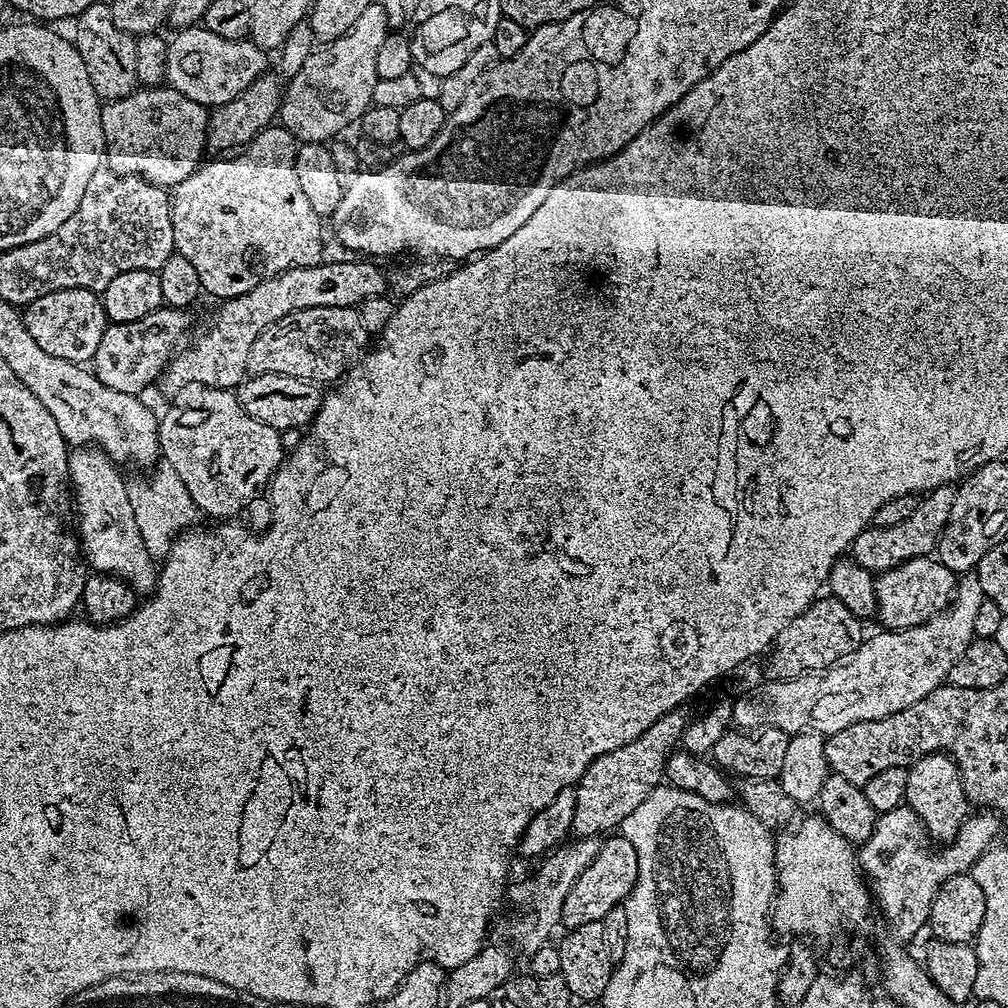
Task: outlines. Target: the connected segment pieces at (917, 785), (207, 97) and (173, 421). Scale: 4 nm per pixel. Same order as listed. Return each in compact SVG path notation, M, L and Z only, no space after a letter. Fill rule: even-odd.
M944 752L918 758L908 768L904 798L907 807L913 808L924 823L925 832L936 842L953 840L970 815L970 801L960 780L958 766Z
M203 26L182 28L175 35L168 40L167 83L175 92L181 92L209 110L230 102L230 98L238 98L246 86L269 71L269 53L257 47L251 39L222 38Z
M190 382L186 386L179 388L175 391L176 402L169 406L165 410L164 416L159 417L158 427L160 429L160 454L163 463L168 463L171 473L179 478L186 490L190 493L190 498L194 499L195 506L203 515L210 515L214 517L214 520L230 520L236 515L248 502L248 499L254 498L258 495L262 496L263 492L267 489L267 486L271 483L273 474L280 468L281 462L286 455L286 447L282 440L283 435L274 430L272 426L268 426L264 422L260 422L256 418L252 418L246 414L246 410L242 409L241 403L238 402L235 393L231 389L224 388L205 388L204 384Z

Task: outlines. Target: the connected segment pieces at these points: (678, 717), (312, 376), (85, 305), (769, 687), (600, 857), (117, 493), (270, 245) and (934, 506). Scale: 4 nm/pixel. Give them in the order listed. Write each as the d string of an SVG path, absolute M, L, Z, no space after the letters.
M677 710L658 718L658 722L654 722L648 732L634 738L634 742L626 742L626 746L618 746L618 750L610 750L610 754L602 754L602 758L594 758L594 762L590 762L583 778L575 785L572 832L577 837L600 838L619 829L620 823L629 814L634 814L635 808L641 802L646 802L654 789L661 787L666 762L677 751L684 728L690 721L682 713Z
M303 308L271 324L254 340L247 358L248 372L251 375L286 374L311 383L333 383L359 361L369 344L370 334L365 330L356 308Z
M85 288L42 294L42 298L27 304L22 315L30 338L34 338L34 342L38 342L38 346L42 346L46 354L54 358L66 358L81 366L92 361L94 350L98 350L98 342L102 342L102 334L110 323L104 313L103 299Z
M961 575L952 603L932 620L913 628L880 630L877 636L869 635L851 656L830 665L823 672L764 682L761 688L734 701L731 723L740 730L759 730L767 726L789 734L831 734L846 730L846 726L854 722L898 714L898 710L922 702L926 694L947 681L950 666L962 658L966 646L970 646L976 636L974 618L984 600L984 591L976 575Z
M609 835L601 843L600 852L590 862L590 866L586 866L586 870L582 871L581 876L570 887L562 905L560 924L569 930L586 923L602 921L610 910L623 905L634 890L637 878L638 854L634 854L634 846L630 846L630 842L626 842L622 835Z
M76 446L69 451L68 474L74 501L74 520L78 525L78 539L89 569L100 574L116 576L123 584L130 585L133 592L137 594L148 594L156 587L158 564L150 554L150 550L146 550L146 542L142 542L142 534L138 534L138 522L134 522L134 506L130 506L129 481L124 480L120 472L123 471L98 448Z
M269 126L263 128L258 135L253 138L243 148L227 158L212 158L212 160L203 163L197 168L190 178L186 178L182 183L177 184L171 189L170 199L172 201L172 225L174 226L174 242L176 243L176 252L186 258L194 265L194 271L198 274L198 282L205 293L212 296L220 296L221 301L231 300L233 296L246 294L258 282L262 282L268 276L277 276L280 272L285 272L291 268L309 268L315 264L321 263L324 252L324 232L320 229L322 217L310 206L310 201L306 199L306 193L302 191L302 185L298 182L298 170L296 169L296 149L298 141L283 126Z
M943 484L933 488L923 498L917 499L914 514L906 518L906 522L898 522L898 526L885 528L865 528L862 534L852 543L850 556L860 566L873 574L888 571L909 560L911 556L932 556L936 550L936 541L940 539L942 530L950 518L950 510L956 501L956 488L952 484Z

